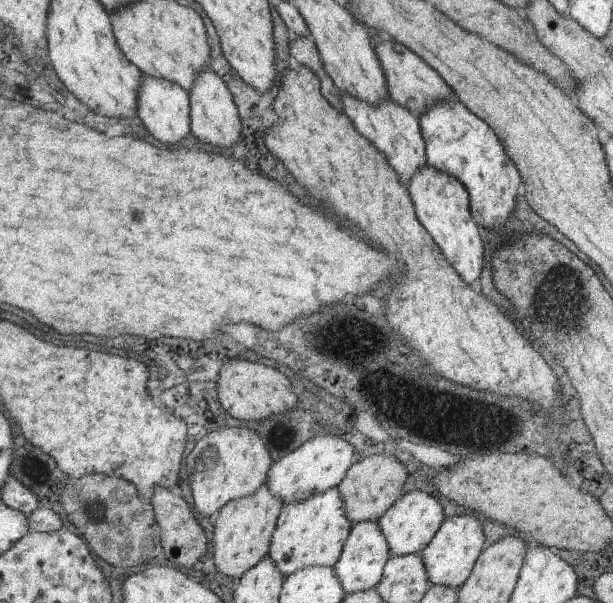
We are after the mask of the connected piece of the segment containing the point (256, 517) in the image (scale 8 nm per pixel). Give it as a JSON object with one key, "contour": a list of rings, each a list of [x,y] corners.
{"contour":[[[263,484],[255,494],[247,498],[239,498],[230,502],[220,514],[214,519],[215,528],[213,535],[214,542],[214,562],[219,574],[226,579],[241,578],[249,572],[253,566],[258,565],[270,552],[270,546],[276,525],[278,524],[279,515],[282,513],[284,506],[283,498],[275,496],[267,484]]]}

